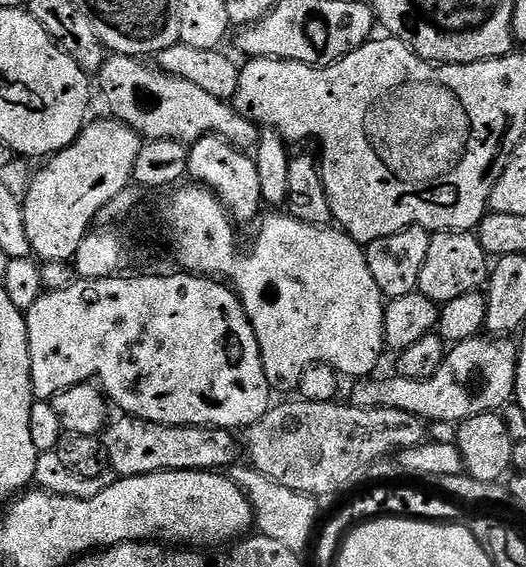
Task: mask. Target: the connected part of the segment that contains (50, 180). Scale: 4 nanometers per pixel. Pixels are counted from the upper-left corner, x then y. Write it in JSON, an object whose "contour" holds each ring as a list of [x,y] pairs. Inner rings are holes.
{"contour":[[[90,120],[66,149],[57,150],[42,164],[46,165],[34,175],[29,190],[23,193],[27,239],[42,262],[72,262],[79,243],[94,228],[93,220],[108,208],[115,195],[130,188],[135,159],[139,159],[143,141],[124,122],[108,120]]]}

